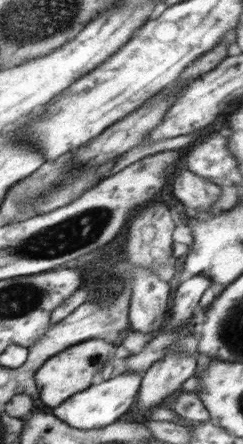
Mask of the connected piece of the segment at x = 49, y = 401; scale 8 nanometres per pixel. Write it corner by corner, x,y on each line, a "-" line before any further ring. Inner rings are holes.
105,338
91,339
66,348
45,362
43,368
40,368
35,376
35,382
37,382
37,387
40,390
39,399
41,402
54,409
61,405
63,400
67,400
71,394
89,388
95,372
99,368
103,368
103,364
107,362
111,348
113,346
109,342
105,342

